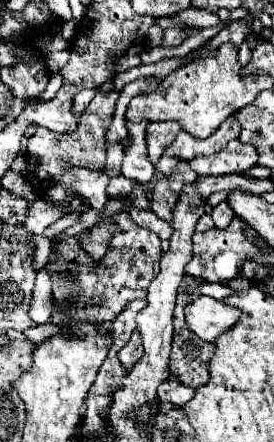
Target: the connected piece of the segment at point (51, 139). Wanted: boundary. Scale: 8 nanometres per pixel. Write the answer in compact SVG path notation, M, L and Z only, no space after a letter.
M97 88L93 100L83 110L79 126L77 126L75 132L55 134L55 132L49 132L47 128L37 128L37 132L29 138L29 142L27 142L29 170L25 174L25 180L33 186L33 190L39 196L45 196L45 192L57 184L63 168L83 166L83 168L89 168L89 170L101 170L105 166L105 132L111 124L117 98L119 98L119 90L105 92L105 90Z

